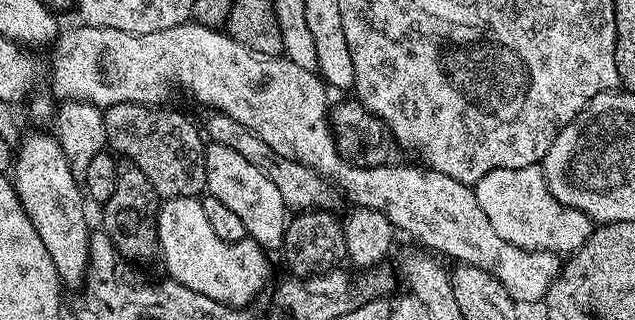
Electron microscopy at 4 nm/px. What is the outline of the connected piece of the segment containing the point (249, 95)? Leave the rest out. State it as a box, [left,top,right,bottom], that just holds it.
[51,20,562,304]

